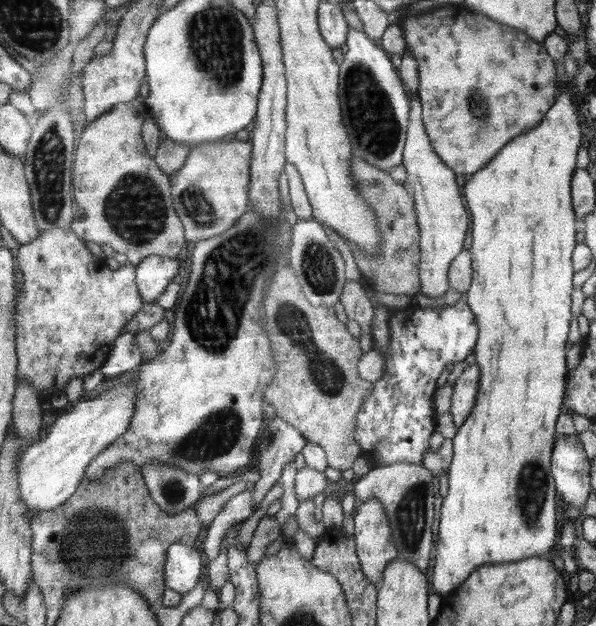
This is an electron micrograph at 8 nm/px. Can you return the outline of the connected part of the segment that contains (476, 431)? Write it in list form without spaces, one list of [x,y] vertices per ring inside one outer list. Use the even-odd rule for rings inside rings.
[[[566,91],[556,92],[553,103],[544,113],[539,123],[526,133],[520,134],[504,144],[504,147],[500,148],[500,152],[496,156],[493,156],[474,174],[467,176],[464,186],[462,186],[464,202],[466,202],[470,217],[470,234],[472,236],[469,249],[472,275],[470,276],[470,285],[462,296],[466,296],[464,301],[467,302],[469,309],[472,311],[477,326],[477,339],[469,361],[477,364],[479,379],[472,410],[456,429],[455,435],[450,438],[453,451],[450,464],[446,470],[447,494],[442,499],[440,516],[438,516],[438,541],[436,542],[434,566],[432,566],[432,580],[430,580],[431,588],[440,597],[449,596],[477,566],[512,562],[512,560],[518,561],[529,557],[543,557],[555,548],[559,531],[560,503],[553,484],[550,459],[556,434],[554,423],[561,412],[565,391],[567,370],[566,360],[564,359],[564,343],[567,341],[568,322],[573,317],[570,315],[570,291],[572,290],[571,279],[574,271],[571,265],[571,254],[575,247],[575,216],[571,207],[570,181],[576,166],[576,153],[580,144],[578,119],[576,119],[576,111],[570,102],[570,97]]]

